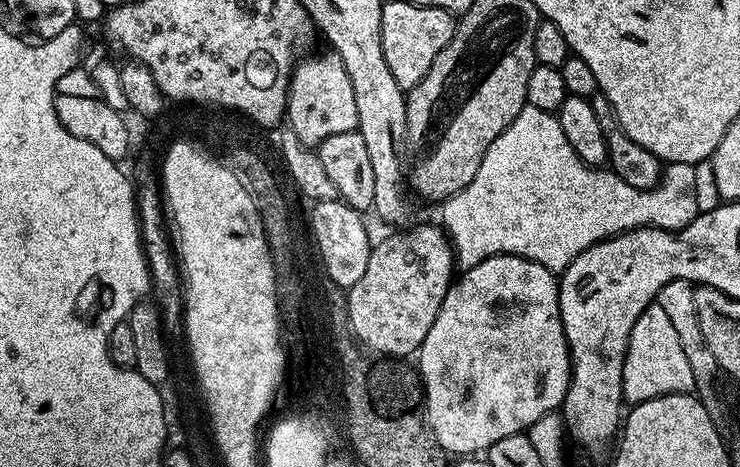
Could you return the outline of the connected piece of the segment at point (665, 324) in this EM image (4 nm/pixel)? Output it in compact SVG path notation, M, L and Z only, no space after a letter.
M653 302L634 322L622 366L622 390L629 405L641 404L670 394L691 393L695 389L694 370L682 350L682 342L662 306Z

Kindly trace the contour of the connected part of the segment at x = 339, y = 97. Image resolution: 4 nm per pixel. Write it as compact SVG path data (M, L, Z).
M324 50L321 56L312 56L295 65L288 82L287 127L303 144L318 146L334 134L357 131L358 106L354 106L354 86L342 66L342 58L331 50Z

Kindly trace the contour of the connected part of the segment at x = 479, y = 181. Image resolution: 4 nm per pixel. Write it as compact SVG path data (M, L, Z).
M525 104L522 110L518 110L518 118L514 118L514 122L510 122L510 126L506 126L506 130L502 130L502 134L498 134L498 138L494 138L494 142L490 142L490 150L486 150L486 154L482 158L482 166L478 166L478 174L474 174L474 178L466 187L443 201L444 221L442 221L442 227L452 242L455 263L459 267L461 264L461 269L467 270L478 266L478 262L491 256L506 255L525 256L528 260L546 266L553 274L560 274L570 266L570 262L574 262L574 258L578 258L578 254L582 254L582 250L594 246L600 240L609 240L610 237L618 235L619 232L629 232L635 228L679 230L687 226L702 208L699 198L696 197L696 172L697 169L691 164L668 164L663 169L660 183L655 188L640 190L622 182L622 178L618 178L611 170L584 164L582 158L578 158L578 154L574 154L574 146L570 146L570 142L566 142L566 134L562 134L562 126L556 121L555 115L546 110L538 110L538 106Z

